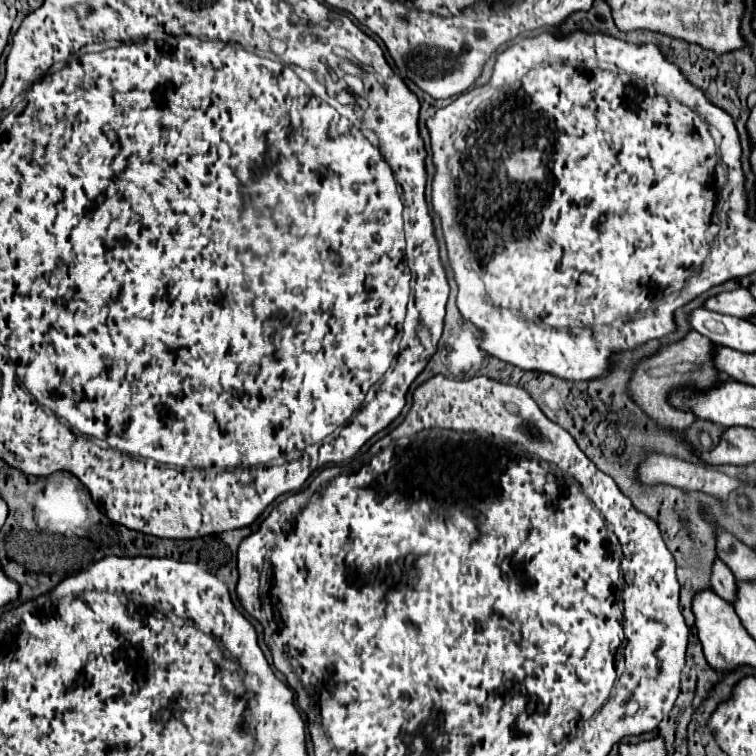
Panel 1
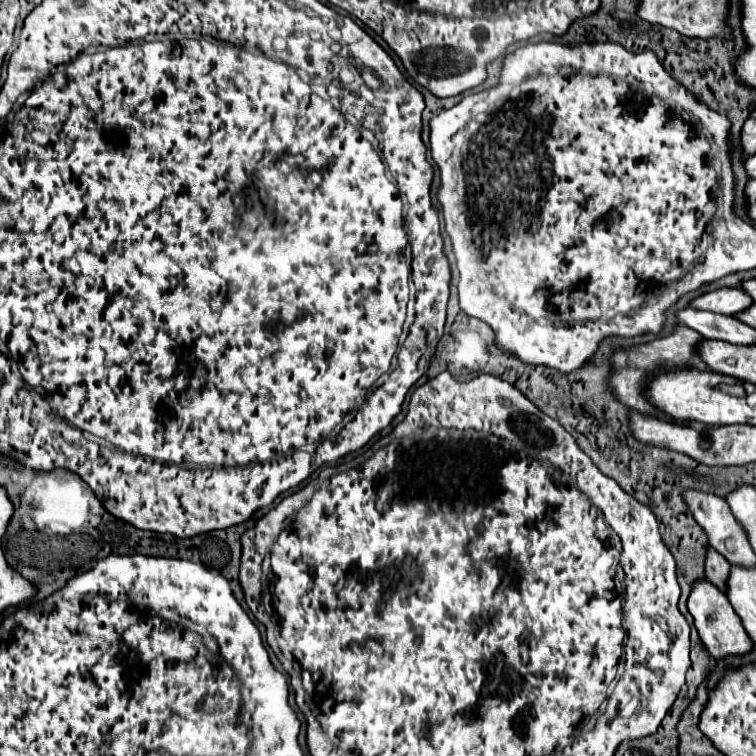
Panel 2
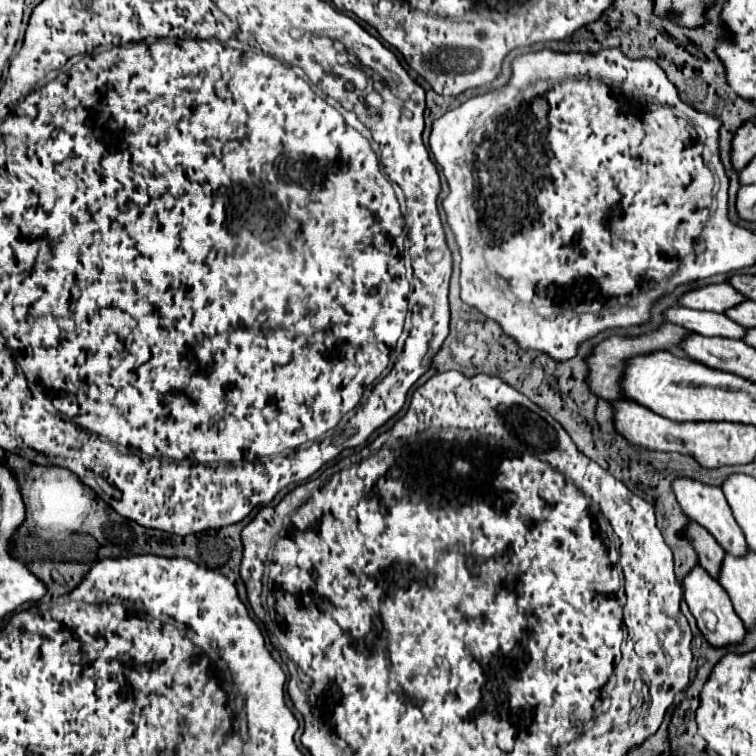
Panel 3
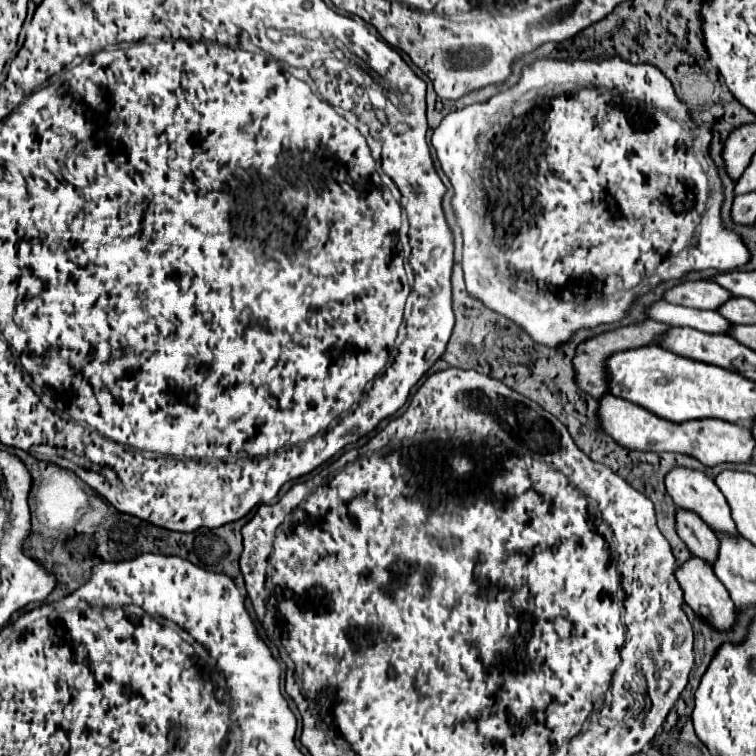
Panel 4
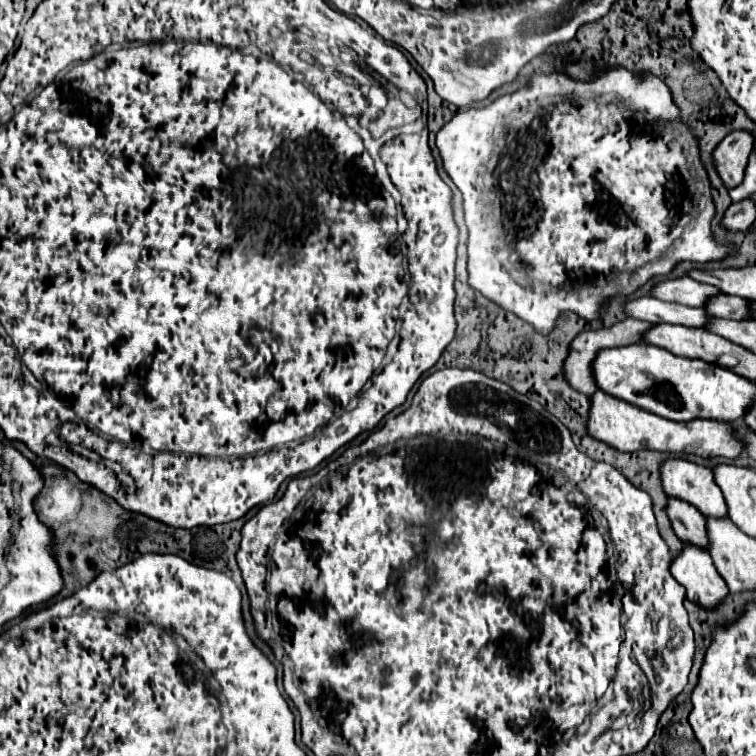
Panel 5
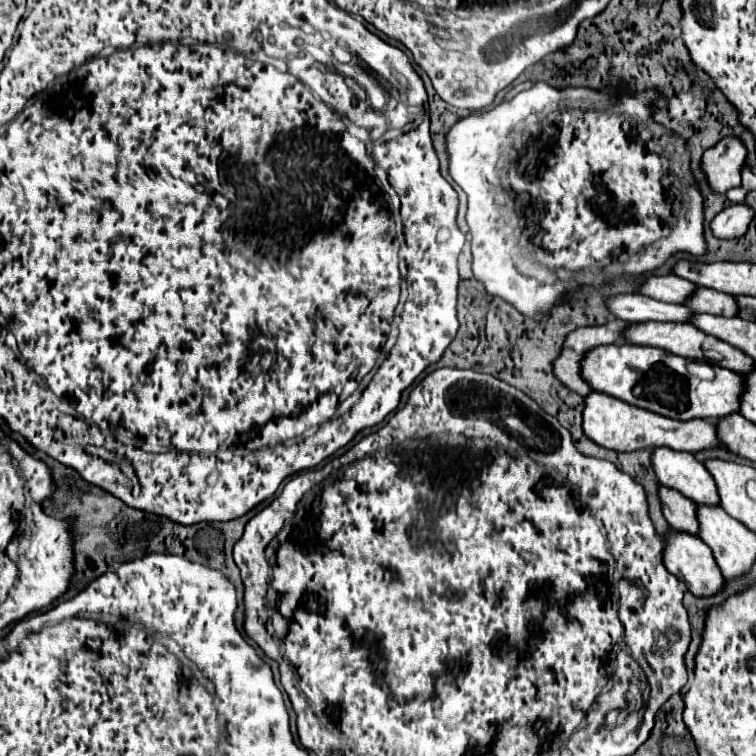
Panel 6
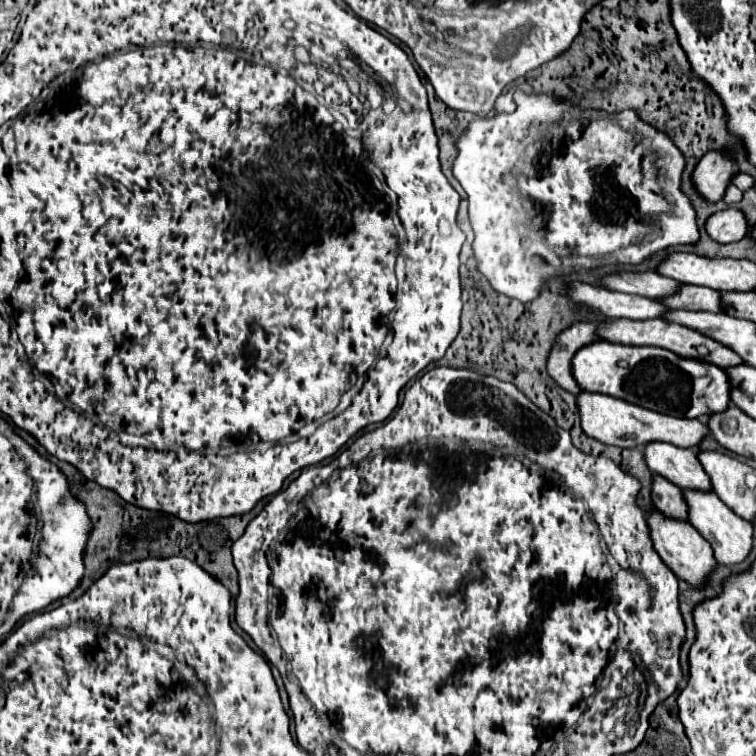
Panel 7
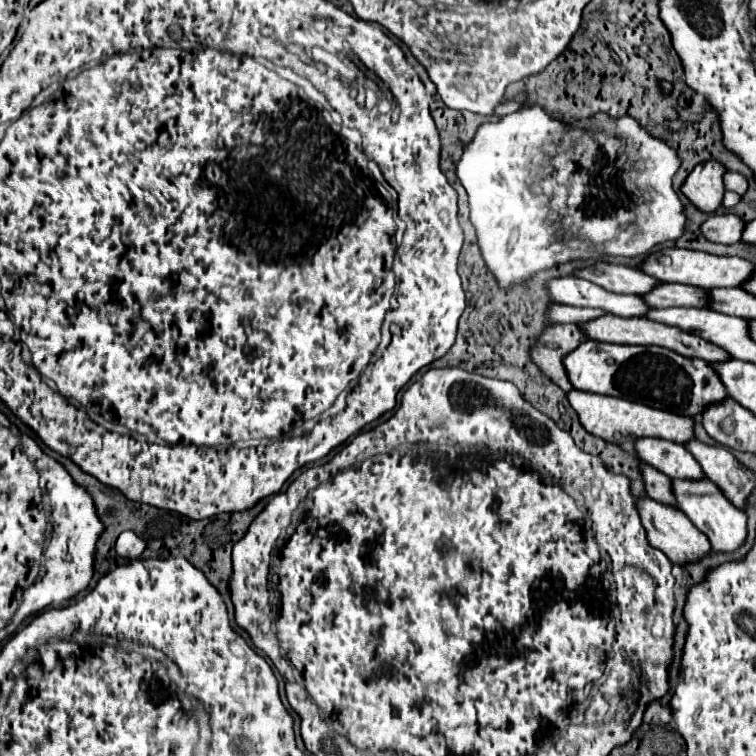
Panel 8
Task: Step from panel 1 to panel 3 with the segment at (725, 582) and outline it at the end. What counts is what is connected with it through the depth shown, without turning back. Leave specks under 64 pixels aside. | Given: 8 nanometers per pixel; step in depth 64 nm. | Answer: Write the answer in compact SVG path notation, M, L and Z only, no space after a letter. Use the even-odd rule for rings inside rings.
M692 522L688 528L686 528L686 536L692 540L696 552L698 552L698 558L700 558L700 566L714 578L718 580L720 576L720 564L724 562L724 550L718 546L716 540L712 540L712 536L696 522Z

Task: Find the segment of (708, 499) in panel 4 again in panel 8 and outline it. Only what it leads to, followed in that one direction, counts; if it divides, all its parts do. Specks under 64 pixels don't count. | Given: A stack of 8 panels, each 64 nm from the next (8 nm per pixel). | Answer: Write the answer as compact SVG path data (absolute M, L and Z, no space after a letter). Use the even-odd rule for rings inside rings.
M640 438L636 440L636 452L640 460L674 480L704 480L702 466L692 458L692 454L676 442L660 438Z

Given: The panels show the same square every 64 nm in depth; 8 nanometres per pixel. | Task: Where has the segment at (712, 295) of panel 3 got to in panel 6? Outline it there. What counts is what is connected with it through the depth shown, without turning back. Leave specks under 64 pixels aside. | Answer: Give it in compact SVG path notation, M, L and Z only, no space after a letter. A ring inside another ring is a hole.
M674 274L672 276L650 276L646 284L640 288L640 292L660 302L684 304L692 296L692 292L696 292L696 284L690 284L690 280L684 280Z

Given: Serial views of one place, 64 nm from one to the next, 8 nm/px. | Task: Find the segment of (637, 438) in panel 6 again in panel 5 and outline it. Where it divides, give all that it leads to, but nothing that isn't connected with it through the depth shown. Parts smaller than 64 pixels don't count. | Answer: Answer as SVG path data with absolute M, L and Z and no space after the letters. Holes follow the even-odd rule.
M598 390L592 396L592 408L588 418L588 432L596 440L606 442L608 446L620 452L636 452L636 450L656 450L670 454L696 454L702 458L738 458L746 444L738 436L734 436L734 428L720 420L690 420L688 424L678 424L666 418L660 418L652 412L646 412L634 404L628 404L620 398L612 398L610 394Z

